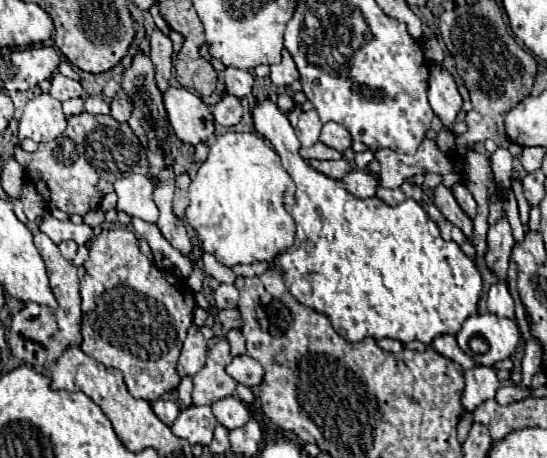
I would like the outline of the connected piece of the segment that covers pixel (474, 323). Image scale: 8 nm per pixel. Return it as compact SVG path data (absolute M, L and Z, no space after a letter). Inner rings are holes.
M493 313L471 315L457 333L459 347L479 365L495 365L507 359L519 343L519 327L515 319L497 317Z

